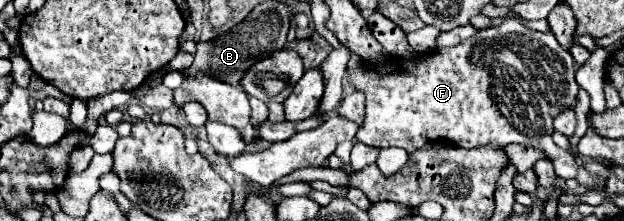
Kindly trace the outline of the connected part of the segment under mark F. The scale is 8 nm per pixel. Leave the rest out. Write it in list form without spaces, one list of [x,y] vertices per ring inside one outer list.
[[[509,18],[497,28],[477,30],[477,34],[473,34],[469,40],[453,48],[439,48],[415,60],[389,58],[389,62],[381,64],[379,68],[363,66],[359,72],[349,72],[349,82],[355,90],[365,92],[367,96],[367,114],[357,132],[359,142],[367,146],[399,146],[407,152],[415,152],[437,140],[449,140],[459,148],[501,148],[515,142],[543,150],[553,162],[555,172],[565,180],[575,178],[581,186],[593,190],[603,190],[605,186],[599,176],[579,168],[573,156],[553,142],[553,120],[561,110],[575,108],[579,84],[575,82],[575,60],[571,52],[565,50],[551,32],[535,32],[523,26],[519,20]]]

